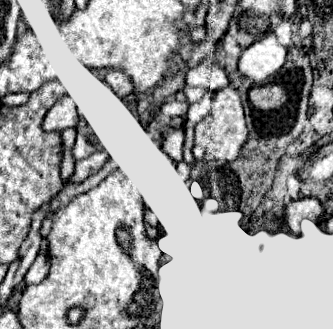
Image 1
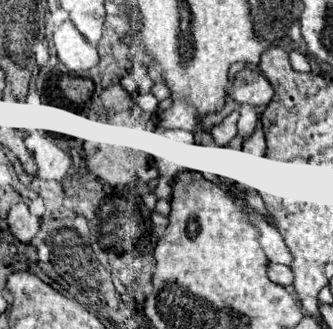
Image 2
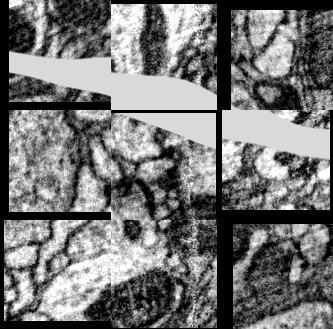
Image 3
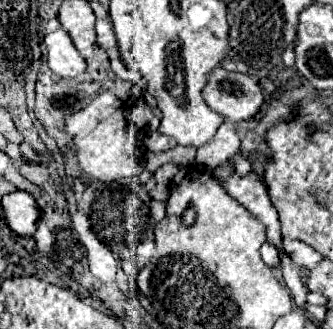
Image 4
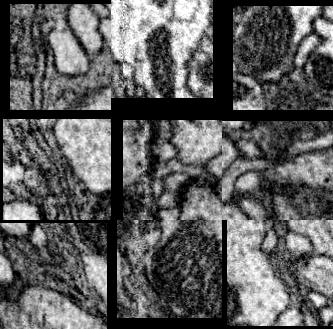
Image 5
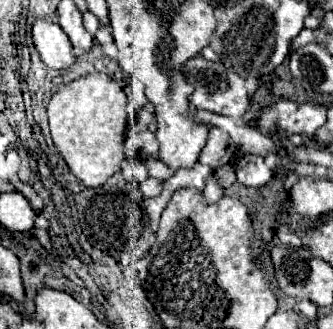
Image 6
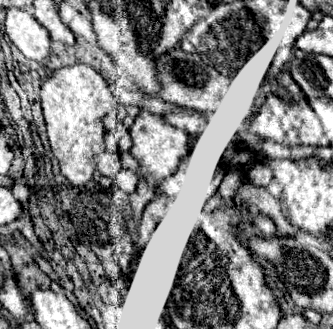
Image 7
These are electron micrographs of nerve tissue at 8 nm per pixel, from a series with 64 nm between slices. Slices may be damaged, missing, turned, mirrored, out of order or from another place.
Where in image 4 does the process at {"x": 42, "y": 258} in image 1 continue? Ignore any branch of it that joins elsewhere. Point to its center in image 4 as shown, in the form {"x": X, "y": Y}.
{"x": 269, "y": 255}

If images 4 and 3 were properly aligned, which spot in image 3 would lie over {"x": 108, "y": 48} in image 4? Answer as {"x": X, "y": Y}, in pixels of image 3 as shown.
{"x": 237, "y": 37}

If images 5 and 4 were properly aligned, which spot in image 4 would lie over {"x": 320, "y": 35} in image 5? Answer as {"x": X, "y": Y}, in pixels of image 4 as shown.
{"x": 309, "y": 29}

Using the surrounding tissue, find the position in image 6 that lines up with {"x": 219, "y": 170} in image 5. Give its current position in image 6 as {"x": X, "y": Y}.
{"x": 207, "y": 160}

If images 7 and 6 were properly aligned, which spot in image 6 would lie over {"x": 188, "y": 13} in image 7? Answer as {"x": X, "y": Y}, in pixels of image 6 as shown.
{"x": 202, "y": 18}

